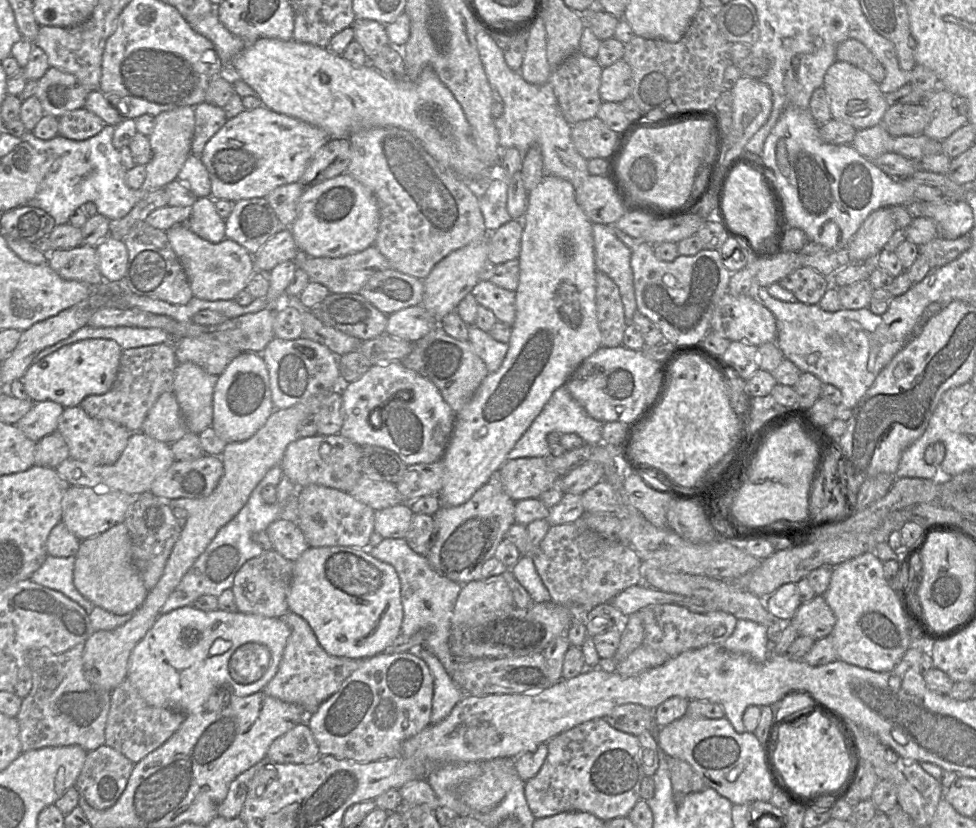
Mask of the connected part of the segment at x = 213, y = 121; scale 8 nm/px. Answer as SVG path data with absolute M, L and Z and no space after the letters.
M206 102L195 106L195 129L191 154L201 158L206 143L224 126L227 118L224 109Z

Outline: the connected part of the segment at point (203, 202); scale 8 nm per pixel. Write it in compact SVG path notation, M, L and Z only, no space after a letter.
M201 197L191 207L187 221L189 228L201 238L211 243L218 243L226 237L226 223L217 213L212 197Z

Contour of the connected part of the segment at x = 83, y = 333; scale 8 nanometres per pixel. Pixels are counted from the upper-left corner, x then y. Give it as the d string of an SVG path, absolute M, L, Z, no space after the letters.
M85 326L74 332L68 338L42 350L35 362L42 360L60 348L85 339L102 338L117 342L122 350L161 344L175 343L173 336L159 328L134 328L134 327L91 327Z

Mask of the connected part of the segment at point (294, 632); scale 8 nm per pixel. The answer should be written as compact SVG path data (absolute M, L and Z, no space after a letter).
M289 612L281 618L290 628L281 662L276 675L263 688L267 695L303 708L308 715L333 695L364 661L329 655L319 644L310 625L300 616Z

